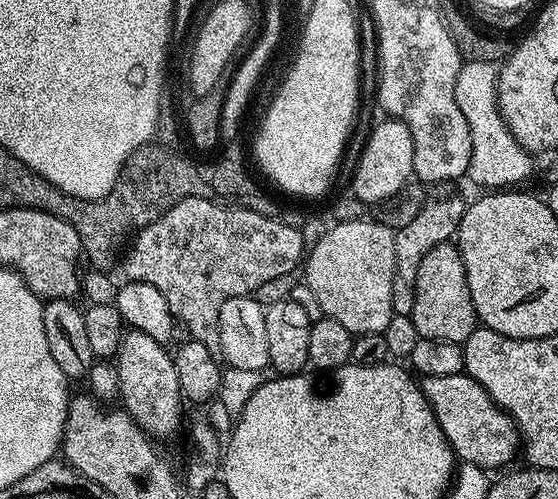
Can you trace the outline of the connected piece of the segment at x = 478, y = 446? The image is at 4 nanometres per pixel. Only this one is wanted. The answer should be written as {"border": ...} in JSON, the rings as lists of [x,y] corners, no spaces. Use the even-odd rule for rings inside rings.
{"border":[[[465,372],[453,376],[427,376],[422,379],[421,389],[456,459],[472,462],[491,472],[494,466],[503,466],[514,456],[515,441],[518,443],[521,438],[519,427],[477,380]]]}

